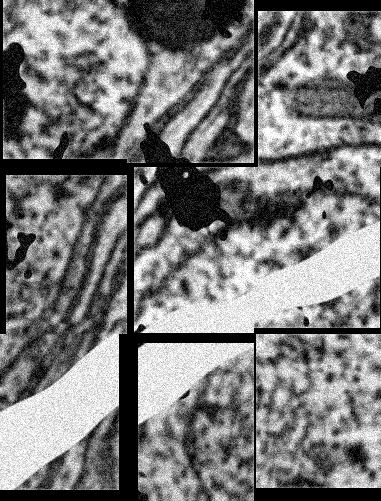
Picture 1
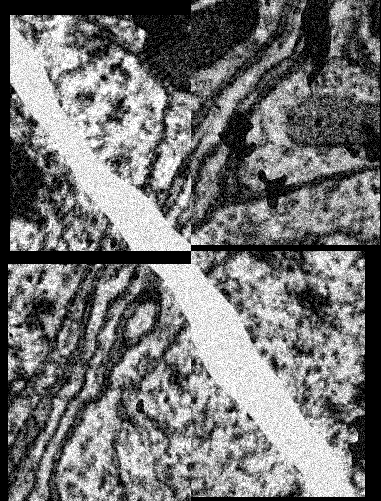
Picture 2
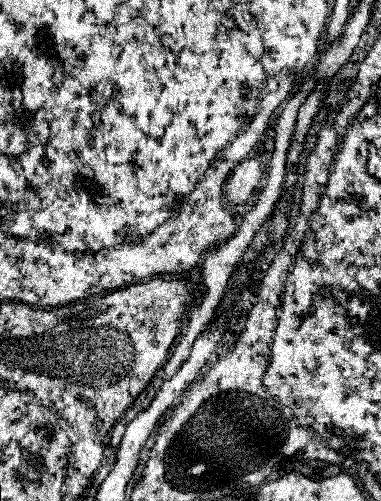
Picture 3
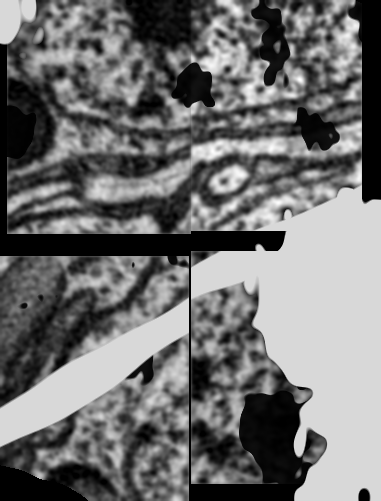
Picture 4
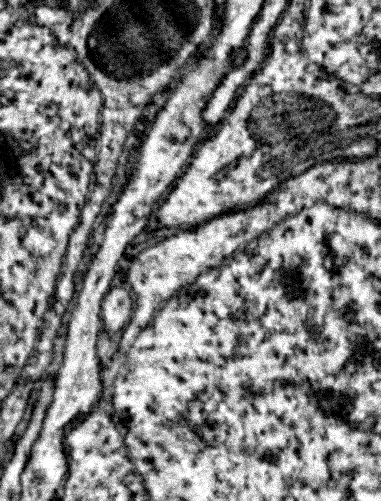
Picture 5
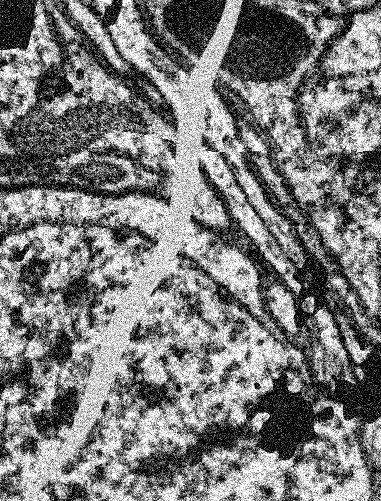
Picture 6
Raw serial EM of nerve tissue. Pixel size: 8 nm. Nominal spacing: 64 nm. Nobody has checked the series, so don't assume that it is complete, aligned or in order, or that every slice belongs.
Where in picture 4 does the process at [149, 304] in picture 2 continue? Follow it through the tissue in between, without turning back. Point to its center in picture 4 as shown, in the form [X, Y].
[227, 180]

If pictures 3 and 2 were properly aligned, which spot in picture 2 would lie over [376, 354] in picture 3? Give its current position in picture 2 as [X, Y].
[31, 152]

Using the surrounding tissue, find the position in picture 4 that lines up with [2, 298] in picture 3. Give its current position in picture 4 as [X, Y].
[63, 446]

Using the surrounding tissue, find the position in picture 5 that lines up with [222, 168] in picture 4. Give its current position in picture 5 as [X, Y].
[109, 293]

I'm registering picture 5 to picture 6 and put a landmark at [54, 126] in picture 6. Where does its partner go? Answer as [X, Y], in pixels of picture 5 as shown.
[290, 118]

